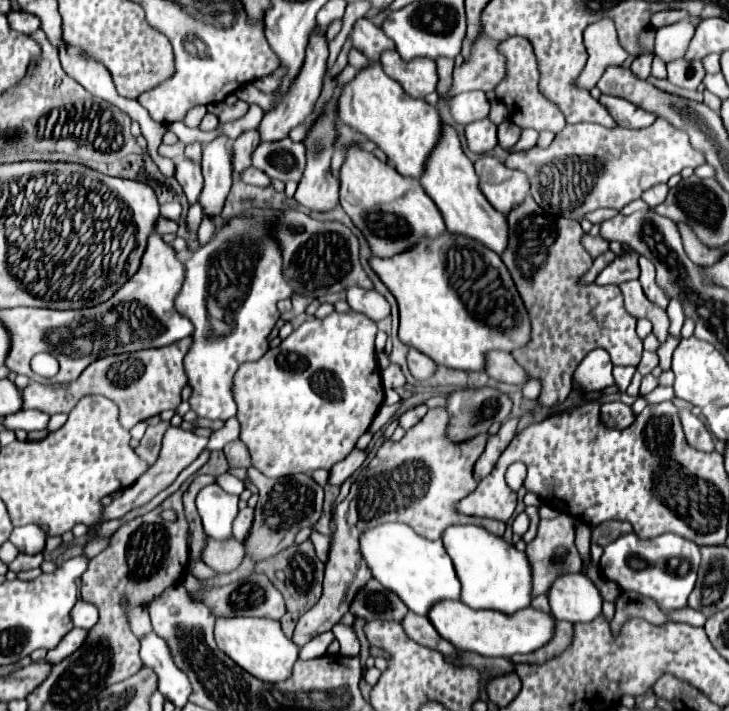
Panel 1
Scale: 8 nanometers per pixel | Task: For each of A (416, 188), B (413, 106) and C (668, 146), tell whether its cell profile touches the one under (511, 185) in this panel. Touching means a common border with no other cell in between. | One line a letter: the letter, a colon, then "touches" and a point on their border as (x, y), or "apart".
A: apart
B: apart
C: touches (521, 171)

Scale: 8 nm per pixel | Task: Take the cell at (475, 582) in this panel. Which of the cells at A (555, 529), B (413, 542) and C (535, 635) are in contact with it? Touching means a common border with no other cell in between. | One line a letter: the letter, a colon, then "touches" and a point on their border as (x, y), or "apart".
A: touches (531, 572)
B: touches (453, 567)
C: touches (493, 609)

